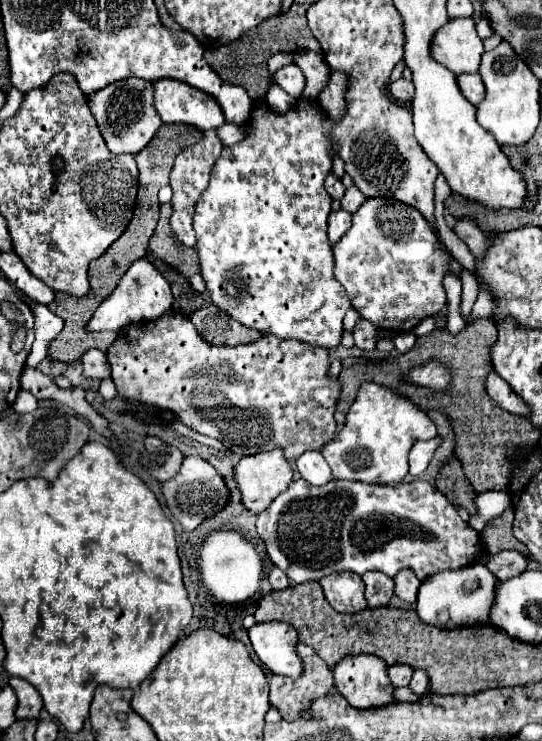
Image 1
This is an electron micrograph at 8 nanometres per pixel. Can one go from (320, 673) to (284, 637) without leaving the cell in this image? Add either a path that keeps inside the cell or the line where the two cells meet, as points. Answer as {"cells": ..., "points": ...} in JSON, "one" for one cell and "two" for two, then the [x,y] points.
{"cells":"two","points":[[268,674],[274,673],[291,677],[300,677],[302,675],[302,659],[298,656],[295,649],[299,641]]}

